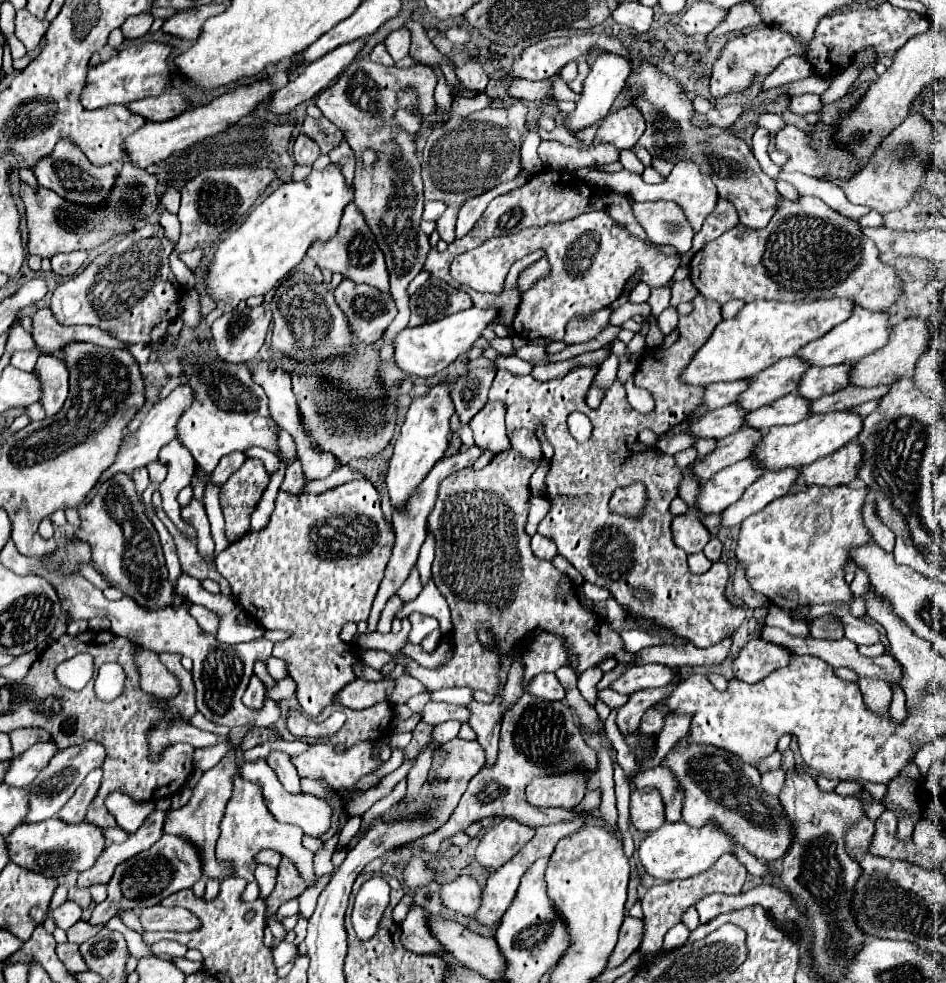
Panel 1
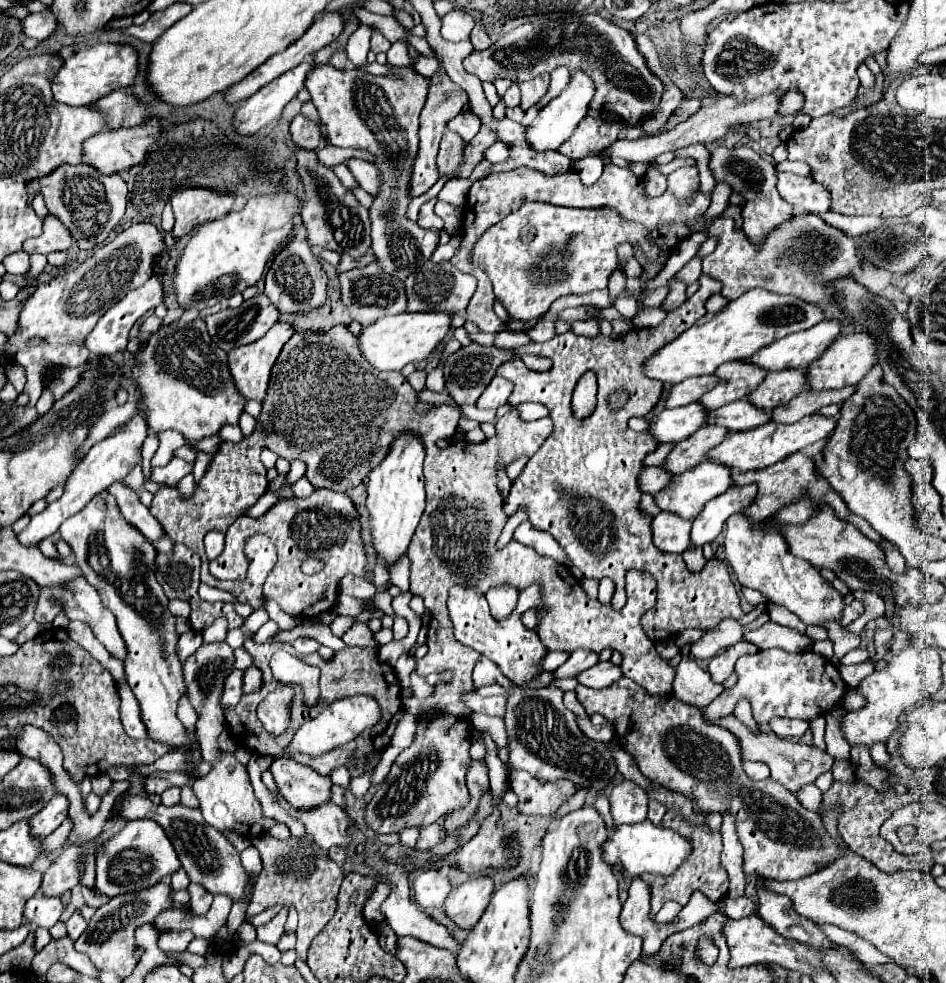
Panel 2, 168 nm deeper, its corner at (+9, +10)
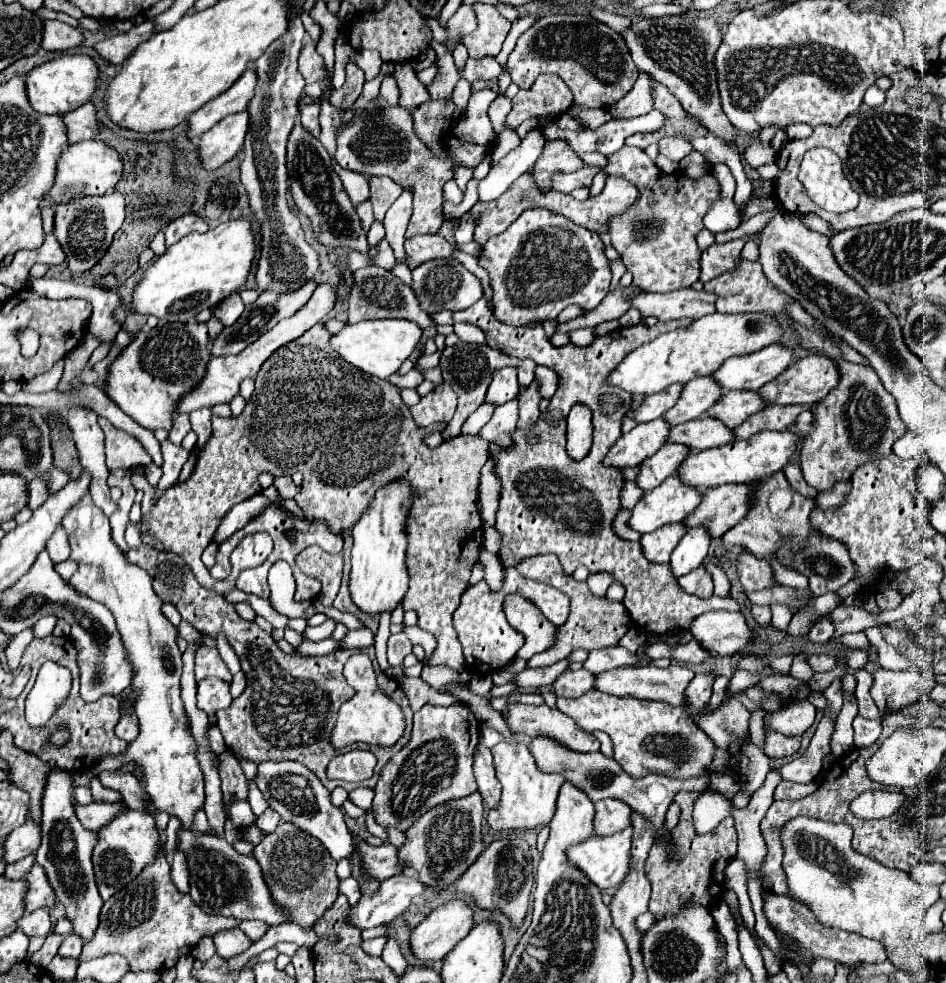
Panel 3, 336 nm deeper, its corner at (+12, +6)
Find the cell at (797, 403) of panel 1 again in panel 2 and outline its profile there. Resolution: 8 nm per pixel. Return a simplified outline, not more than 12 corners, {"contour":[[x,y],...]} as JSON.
{"contour":[[748,400],[730,402],[708,414],[708,424],[730,432],[770,422],[770,412]]}

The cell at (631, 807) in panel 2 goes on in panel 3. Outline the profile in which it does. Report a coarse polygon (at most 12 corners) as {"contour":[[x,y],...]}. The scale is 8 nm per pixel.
{"contour":[[617,800],[595,802],[593,832],[609,836],[629,826],[631,810]]}

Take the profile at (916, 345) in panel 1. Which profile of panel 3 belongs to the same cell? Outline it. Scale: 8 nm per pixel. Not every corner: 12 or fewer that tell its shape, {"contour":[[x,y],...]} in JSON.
{"contour":[[799,358],[757,392],[765,406],[815,404],[837,386],[837,366]]}

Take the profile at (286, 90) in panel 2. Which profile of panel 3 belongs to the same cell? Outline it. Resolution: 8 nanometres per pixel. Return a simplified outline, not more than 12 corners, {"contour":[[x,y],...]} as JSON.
{"contour":[[233,114],[199,142],[203,170],[215,170],[241,150],[249,114]]}

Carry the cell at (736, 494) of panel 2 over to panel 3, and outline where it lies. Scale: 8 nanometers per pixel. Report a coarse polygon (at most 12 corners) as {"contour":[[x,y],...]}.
{"contour":[[703,528],[687,530],[671,554],[675,578],[699,568],[709,550]]}

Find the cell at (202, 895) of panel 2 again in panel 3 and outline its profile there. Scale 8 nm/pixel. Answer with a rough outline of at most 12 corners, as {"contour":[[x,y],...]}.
{"contour":[[203,937],[191,955],[206,962],[216,953],[211,937]]}

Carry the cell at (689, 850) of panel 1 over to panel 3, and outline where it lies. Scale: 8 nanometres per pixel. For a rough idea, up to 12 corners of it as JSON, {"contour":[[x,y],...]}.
{"contour":[[631,830],[591,836],[565,850],[567,864],[599,890],[629,866]]}

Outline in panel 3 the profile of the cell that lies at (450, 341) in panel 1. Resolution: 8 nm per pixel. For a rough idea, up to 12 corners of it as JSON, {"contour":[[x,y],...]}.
{"contour":[[365,320],[333,334],[355,368],[387,378],[421,342],[409,320]]}

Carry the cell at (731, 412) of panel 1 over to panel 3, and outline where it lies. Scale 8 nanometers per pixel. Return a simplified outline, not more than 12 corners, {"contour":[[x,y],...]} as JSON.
{"contour":[[663,418],[637,424],[611,446],[603,466],[641,464],[665,444]]}

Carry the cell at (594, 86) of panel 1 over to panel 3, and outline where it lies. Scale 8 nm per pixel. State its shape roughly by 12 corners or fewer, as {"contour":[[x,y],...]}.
{"contour":[[533,130],[479,182],[481,202],[499,198],[545,146]]}

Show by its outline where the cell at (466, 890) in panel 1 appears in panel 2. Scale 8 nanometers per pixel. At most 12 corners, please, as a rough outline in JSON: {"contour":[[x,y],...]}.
{"contour":[[436,868],[414,876],[422,908],[442,908],[454,884]]}

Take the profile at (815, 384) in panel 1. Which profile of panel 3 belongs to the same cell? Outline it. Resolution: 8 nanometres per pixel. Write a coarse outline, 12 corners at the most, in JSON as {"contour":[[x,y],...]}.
{"contour":[[725,392],[705,416],[735,428],[761,410],[757,392]]}

